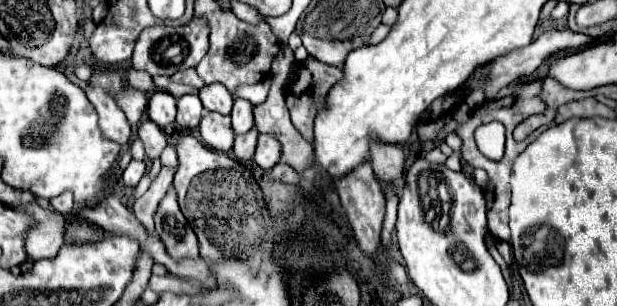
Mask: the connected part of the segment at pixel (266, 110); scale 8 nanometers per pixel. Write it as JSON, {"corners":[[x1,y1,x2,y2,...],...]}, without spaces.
{"corners":[[282,46,280,54,276,56,276,60,272,64,272,88,270,88,270,94,268,94,266,102,254,106,252,110,254,110,254,128,260,134,274,136,282,146,280,160,284,164,292,166,298,174,302,174,308,166,312,166,312,144,308,140,304,140,304,136,290,122,290,114,288,114,288,108,286,108,286,100,284,100,284,96,286,96,286,78,288,78,292,62,294,62,294,52,288,46]]}

